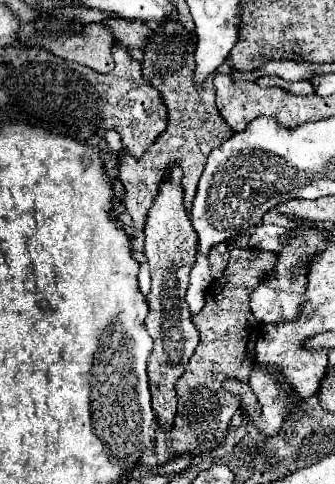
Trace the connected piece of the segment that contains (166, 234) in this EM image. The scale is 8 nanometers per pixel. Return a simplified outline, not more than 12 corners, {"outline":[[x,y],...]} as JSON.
{"outline":[[170,167],[144,227],[152,409],[176,419],[176,381],[200,335],[184,301],[196,231]]}

